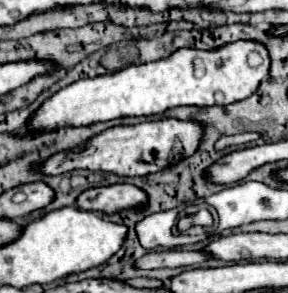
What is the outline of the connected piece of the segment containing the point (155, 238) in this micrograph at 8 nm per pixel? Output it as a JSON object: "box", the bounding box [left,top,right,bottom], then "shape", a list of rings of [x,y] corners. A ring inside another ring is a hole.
{"box":[136,208,194,248],"shape":[[[176,208],[148,214],[140,222],[136,222],[136,234],[144,248],[176,248],[191,244],[194,239],[190,235],[174,234],[174,222],[176,222]]]}

